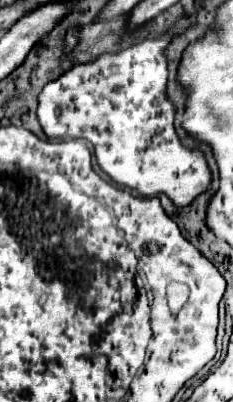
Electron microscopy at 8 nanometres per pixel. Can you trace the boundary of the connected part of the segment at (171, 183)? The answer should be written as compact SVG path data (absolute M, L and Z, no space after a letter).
M181 16L171 32L155 38L143 40L119 52L107 52L99 58L75 64L71 70L63 72L57 80L49 82L39 94L37 118L47 138L85 138L93 144L97 164L105 174L109 174L117 184L137 190L141 196L165 194L177 208L189 206L199 194L209 190L211 170L205 154L199 148L185 148L175 130L175 104L167 98L167 76L169 58L165 50L171 40L181 36L187 28L195 24L195 16Z

